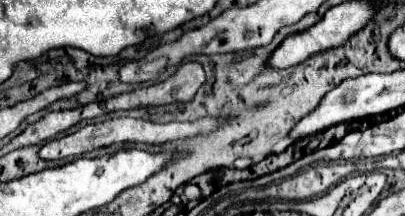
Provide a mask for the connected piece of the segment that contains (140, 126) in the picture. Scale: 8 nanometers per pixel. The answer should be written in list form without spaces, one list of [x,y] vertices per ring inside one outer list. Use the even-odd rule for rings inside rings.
[[[120,117],[120,119],[108,119],[104,123],[90,123],[82,129],[78,129],[76,133],[72,135],[66,135],[66,137],[58,137],[50,143],[46,143],[42,149],[40,149],[40,157],[42,159],[66,159],[66,157],[80,157],[80,155],[86,155],[88,151],[92,149],[98,149],[98,147],[106,147],[106,145],[112,145],[116,141],[142,141],[142,143],[166,143],[166,141],[174,141],[174,139],[186,139],[186,137],[192,137],[192,135],[198,135],[198,133],[208,133],[212,131],[214,127],[218,127],[218,119],[198,119],[194,123],[152,123],[152,121],[146,121],[146,119],[134,119],[134,117]]]

